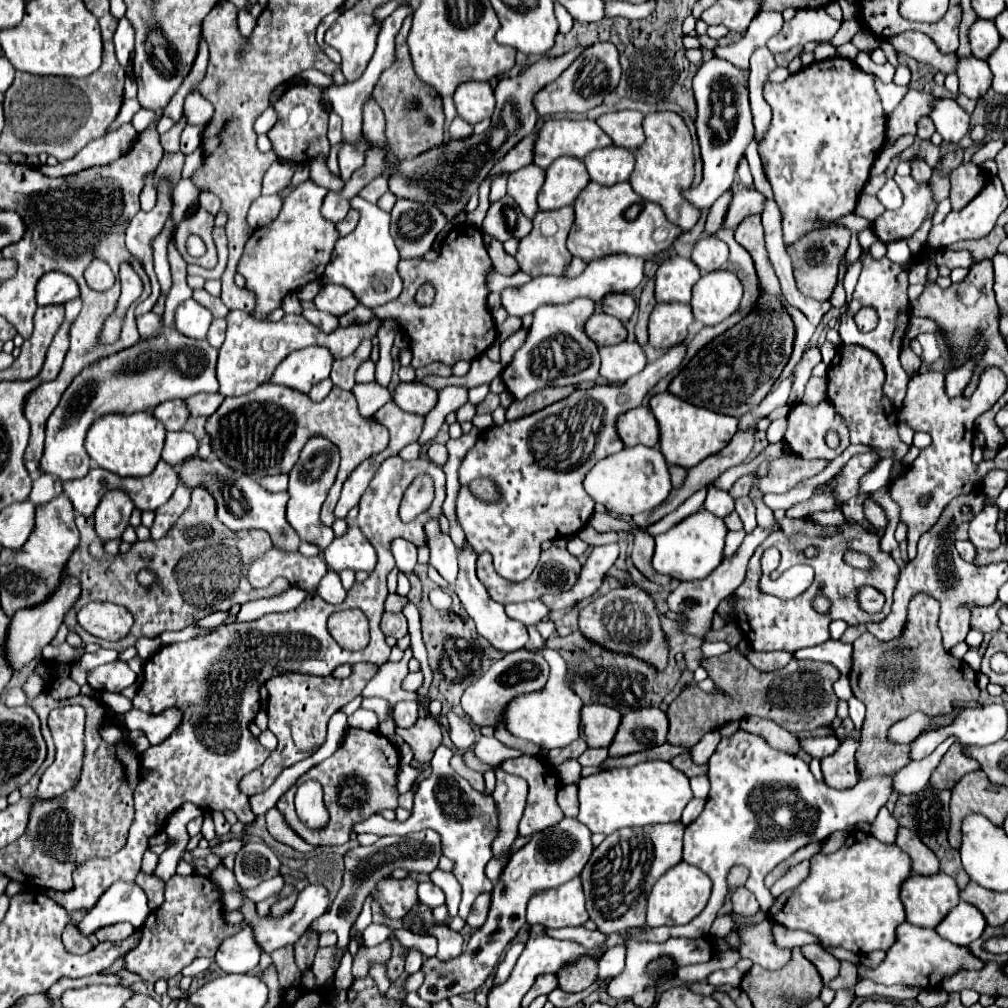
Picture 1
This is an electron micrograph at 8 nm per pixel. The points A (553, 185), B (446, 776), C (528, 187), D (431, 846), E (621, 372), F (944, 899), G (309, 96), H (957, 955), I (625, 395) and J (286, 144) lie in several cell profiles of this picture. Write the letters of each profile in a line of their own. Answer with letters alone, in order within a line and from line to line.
A
B
C
D
E
F
G J
H
I

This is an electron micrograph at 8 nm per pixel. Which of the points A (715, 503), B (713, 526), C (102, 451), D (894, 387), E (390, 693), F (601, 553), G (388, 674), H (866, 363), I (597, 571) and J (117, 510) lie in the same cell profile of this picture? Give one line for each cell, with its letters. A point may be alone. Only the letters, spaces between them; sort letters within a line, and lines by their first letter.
A
B
C
D
E G
F I
H
J

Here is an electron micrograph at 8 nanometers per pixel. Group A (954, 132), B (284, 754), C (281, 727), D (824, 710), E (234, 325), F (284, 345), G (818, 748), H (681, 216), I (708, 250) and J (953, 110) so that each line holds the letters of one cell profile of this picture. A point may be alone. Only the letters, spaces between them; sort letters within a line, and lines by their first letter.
A J
B C
D
E F
G
H
I

